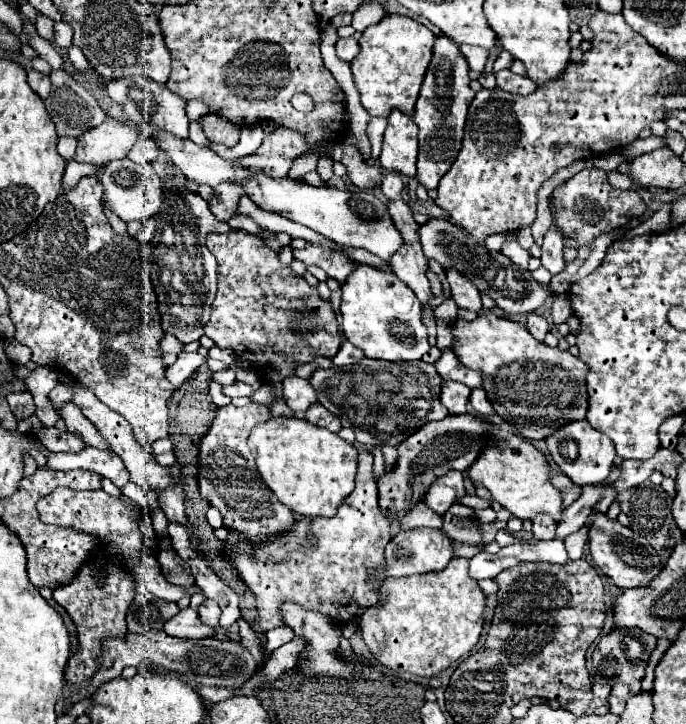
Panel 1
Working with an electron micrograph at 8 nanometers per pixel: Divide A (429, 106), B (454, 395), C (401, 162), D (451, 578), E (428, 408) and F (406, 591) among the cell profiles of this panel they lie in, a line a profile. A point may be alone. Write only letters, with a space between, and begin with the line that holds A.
A
B
C
D F
E

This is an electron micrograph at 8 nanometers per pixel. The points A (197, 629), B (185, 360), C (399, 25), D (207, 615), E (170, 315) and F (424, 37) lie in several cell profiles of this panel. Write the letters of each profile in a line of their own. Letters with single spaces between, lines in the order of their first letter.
A
B
C F
D
E

